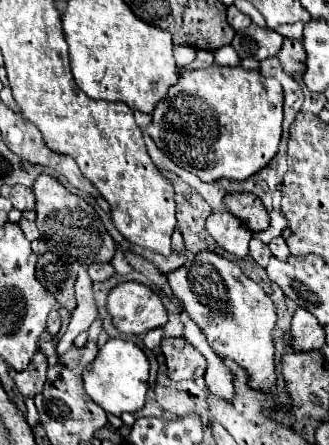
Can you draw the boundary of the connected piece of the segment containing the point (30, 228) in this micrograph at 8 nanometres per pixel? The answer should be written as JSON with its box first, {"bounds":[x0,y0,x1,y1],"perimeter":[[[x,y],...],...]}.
{"bounds":[18,217,40,241],"perimeter":[[[22,217],[22,219],[18,221],[18,225],[20,225],[20,229],[24,231],[24,235],[26,235],[26,239],[28,239],[28,241],[34,241],[34,239],[38,239],[38,237],[40,237],[36,223],[32,223],[32,221],[28,221],[28,219],[24,219],[24,217]]]}

